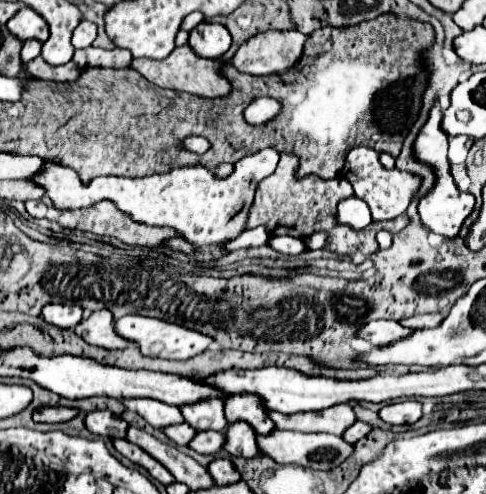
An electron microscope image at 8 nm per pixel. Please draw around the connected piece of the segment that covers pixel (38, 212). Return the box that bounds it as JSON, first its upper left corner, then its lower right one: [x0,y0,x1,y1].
[25,200,47,218]

